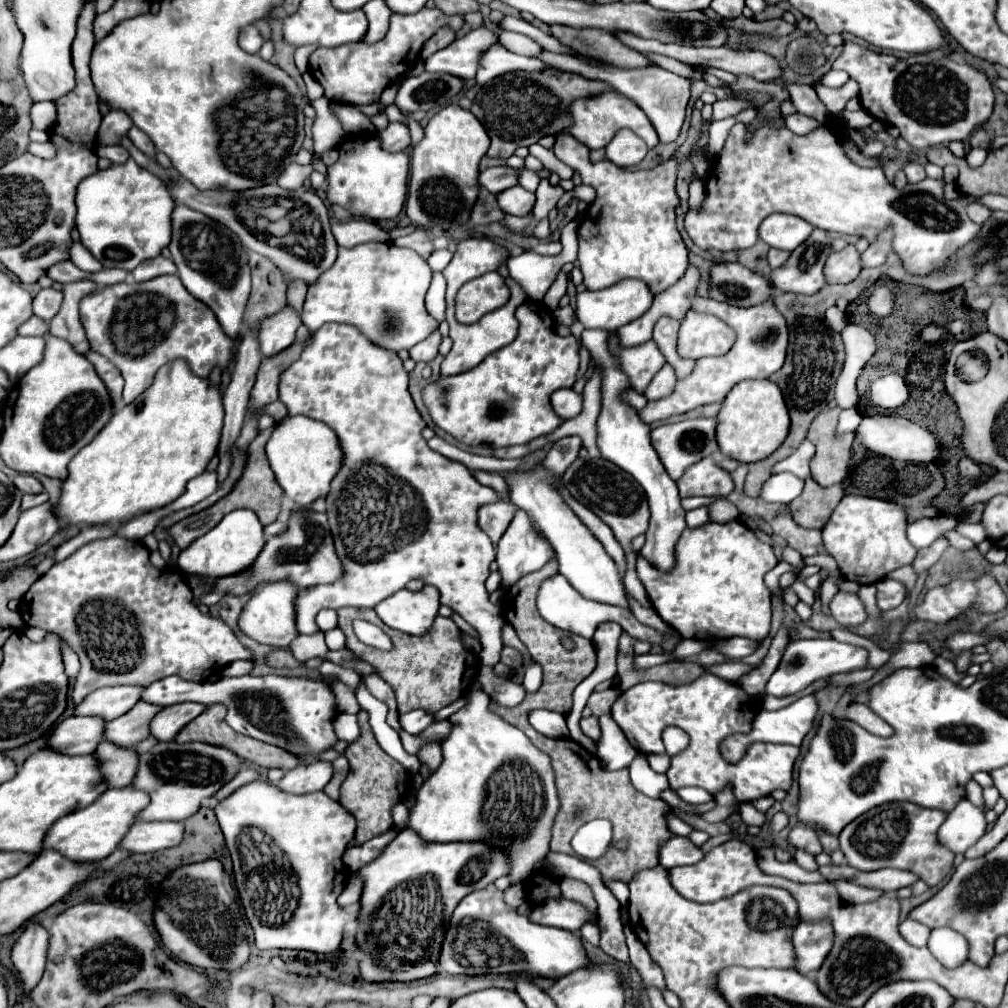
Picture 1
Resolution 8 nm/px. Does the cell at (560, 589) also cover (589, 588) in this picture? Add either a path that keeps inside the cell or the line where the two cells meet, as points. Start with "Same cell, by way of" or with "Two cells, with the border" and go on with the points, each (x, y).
Two cells, with the border (559, 573), (584, 598), (620, 607), (624, 610), (631, 610)

